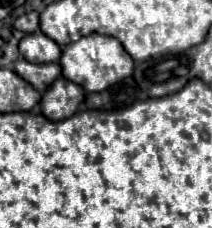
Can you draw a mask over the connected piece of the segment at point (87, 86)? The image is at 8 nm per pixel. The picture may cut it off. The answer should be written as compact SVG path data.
M90 34L90 36L80 38L78 42L68 44L62 50L60 66L62 66L62 76L66 80L82 86L84 92L102 92L108 86L132 76L132 72L134 72L134 62L132 62L130 54L122 48L122 44L116 38L102 36L102 34Z

